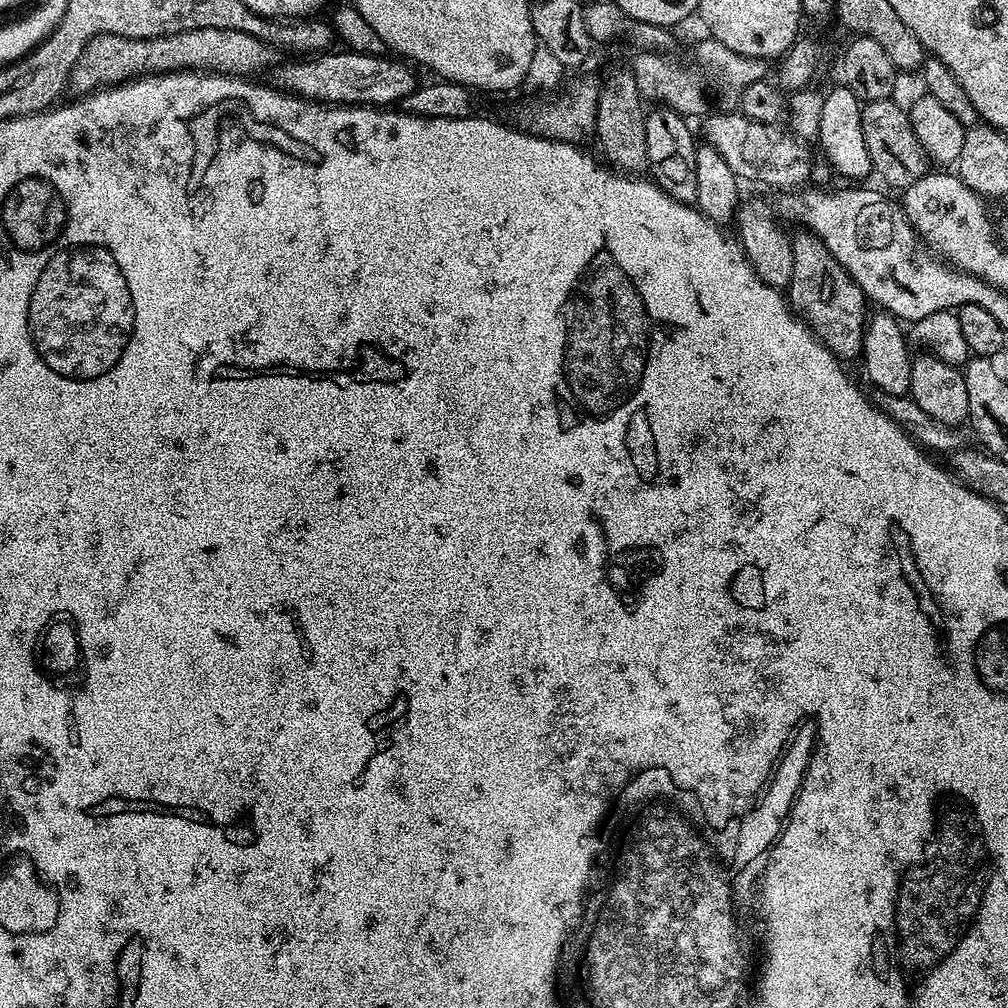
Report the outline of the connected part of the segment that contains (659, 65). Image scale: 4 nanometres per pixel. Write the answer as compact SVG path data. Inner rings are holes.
M705 38L696 48L696 65L693 68L683 68L672 60L663 60L661 53L656 50L640 50L635 53L630 64L630 70L638 82L638 90L645 101L655 102L657 105L675 108L681 114L688 114L692 108L692 96L705 88L714 99L717 100L719 111L731 112L739 109L740 99L750 86L750 82L758 82L765 79L765 61L753 56L743 56L730 46L722 46L722 42Z

